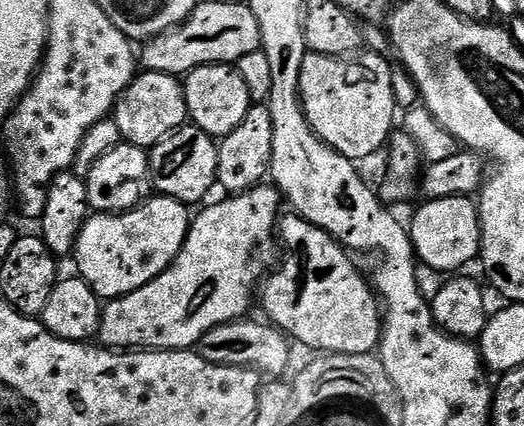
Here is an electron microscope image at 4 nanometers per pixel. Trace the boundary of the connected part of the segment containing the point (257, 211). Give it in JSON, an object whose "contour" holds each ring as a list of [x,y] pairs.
{"contour":[[[260,183],[255,188],[224,198],[224,201],[219,201],[216,205],[208,204],[203,207],[208,209],[198,210],[200,213],[193,217],[186,230],[181,251],[176,253],[175,260],[158,277],[147,285],[138,286],[132,293],[116,296],[103,305],[97,334],[100,346],[116,351],[190,350],[198,346],[199,340],[209,330],[246,318],[250,314],[247,312],[251,309],[251,296],[254,293],[256,296],[257,286],[277,261],[275,245],[277,249],[281,194],[274,184]]]}

